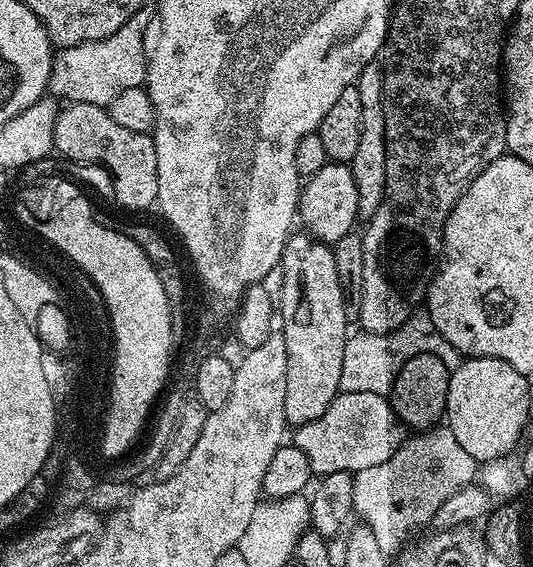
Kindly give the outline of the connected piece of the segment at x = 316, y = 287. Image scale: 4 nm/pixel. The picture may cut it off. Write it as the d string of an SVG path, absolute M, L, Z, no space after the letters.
M293 233L287 238L283 250L283 284L277 291L277 311L281 316L281 334L285 337L287 368L285 369L285 417L292 428L317 421L325 409L340 394L341 367L349 330L349 316L345 313L345 301L341 281L337 281L337 265L331 247L310 233Z

